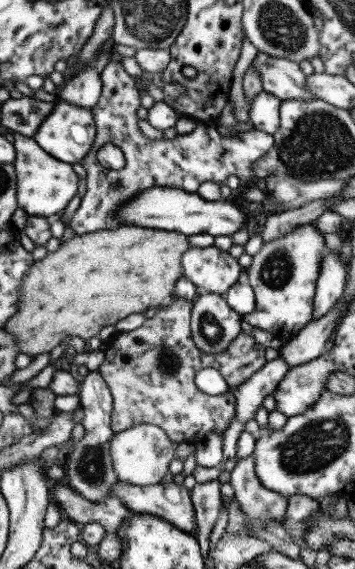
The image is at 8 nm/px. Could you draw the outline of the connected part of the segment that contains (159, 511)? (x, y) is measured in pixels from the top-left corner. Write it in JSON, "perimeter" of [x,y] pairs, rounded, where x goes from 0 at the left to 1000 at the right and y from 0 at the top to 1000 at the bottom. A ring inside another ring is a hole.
{"perimeter":[[[493,845],[473,851],[437,851],[423,854],[383,854],[352,847],[327,847],[301,873],[332,877],[349,884],[366,898],[389,903],[420,903],[470,914],[501,930],[552,944],[552,916],[546,916],[546,891],[535,875],[535,865],[518,852],[499,852]]]}

